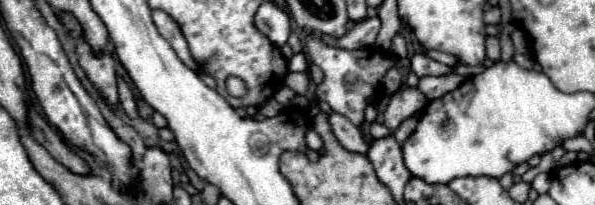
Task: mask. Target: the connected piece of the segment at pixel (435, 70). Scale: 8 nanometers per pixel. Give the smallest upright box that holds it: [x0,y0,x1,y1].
[412,54,452,78]

